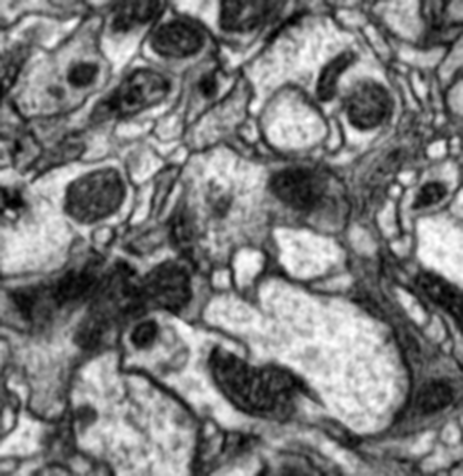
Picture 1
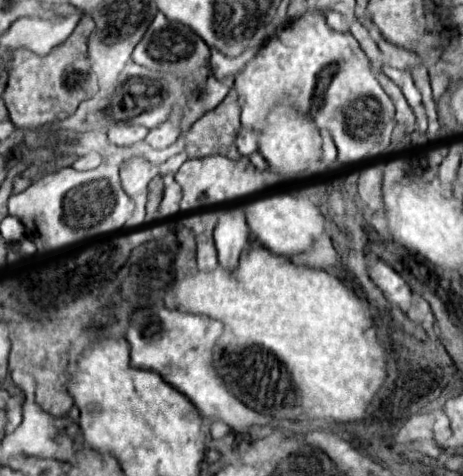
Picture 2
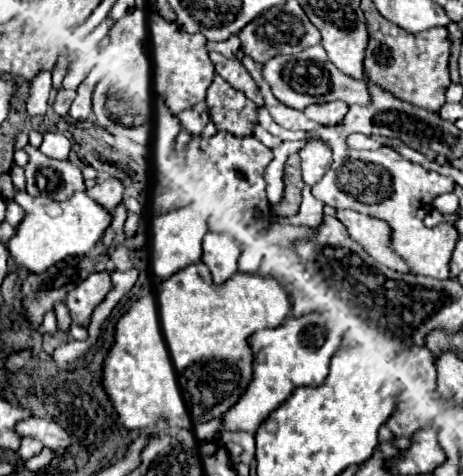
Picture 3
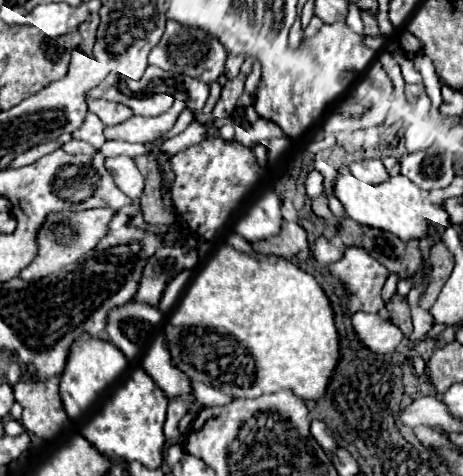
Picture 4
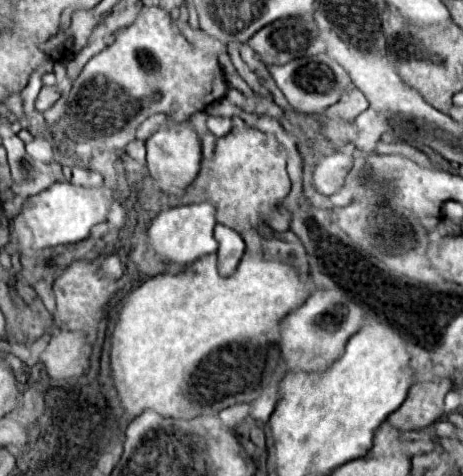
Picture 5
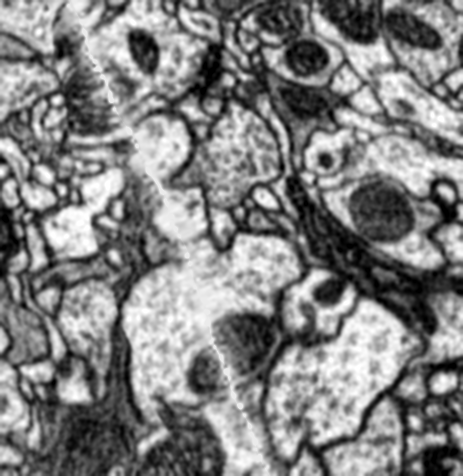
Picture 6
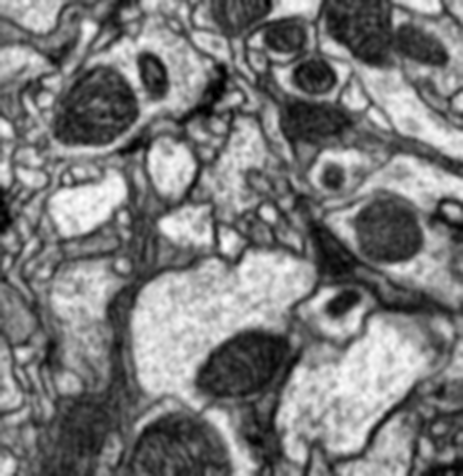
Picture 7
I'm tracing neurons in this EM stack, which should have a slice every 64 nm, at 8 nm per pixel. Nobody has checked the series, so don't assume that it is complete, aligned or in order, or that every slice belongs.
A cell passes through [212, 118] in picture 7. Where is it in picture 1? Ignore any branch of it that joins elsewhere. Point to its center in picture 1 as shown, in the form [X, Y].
[248, 130]

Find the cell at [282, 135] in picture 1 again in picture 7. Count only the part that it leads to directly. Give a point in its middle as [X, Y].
[171, 164]

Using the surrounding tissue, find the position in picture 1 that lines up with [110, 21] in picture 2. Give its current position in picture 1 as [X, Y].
[118, 16]

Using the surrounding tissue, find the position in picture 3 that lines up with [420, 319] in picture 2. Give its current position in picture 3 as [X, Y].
[55, 330]

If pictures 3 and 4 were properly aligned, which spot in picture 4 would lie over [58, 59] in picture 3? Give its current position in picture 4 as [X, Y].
[425, 55]

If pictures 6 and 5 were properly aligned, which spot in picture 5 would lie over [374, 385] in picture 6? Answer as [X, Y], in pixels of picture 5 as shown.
[381, 404]

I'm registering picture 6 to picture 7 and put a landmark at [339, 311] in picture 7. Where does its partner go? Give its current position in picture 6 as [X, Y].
[332, 292]

